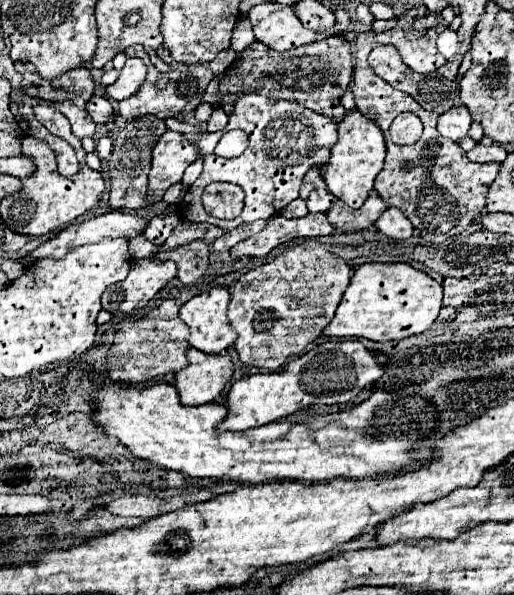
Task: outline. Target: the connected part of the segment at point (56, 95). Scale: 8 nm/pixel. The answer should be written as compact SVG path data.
M16 62L16 70L24 76L24 92L28 96L38 96L48 102L72 100L76 106L86 108L88 100L94 94L94 80L86 66L78 66L62 74L62 78L46 80L36 74L30 62Z

